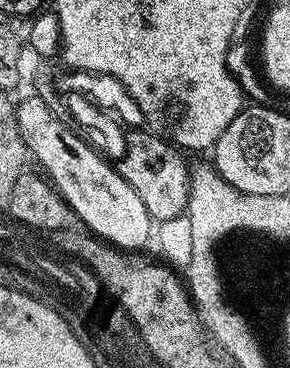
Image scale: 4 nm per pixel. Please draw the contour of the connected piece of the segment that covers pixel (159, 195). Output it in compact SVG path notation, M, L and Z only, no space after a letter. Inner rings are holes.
M134 129L126 136L126 152L117 160L116 170L128 185L144 201L144 209L151 220L162 223L186 211L186 203L190 200L190 181L188 169L185 168L178 155L179 152L165 138L146 129Z

